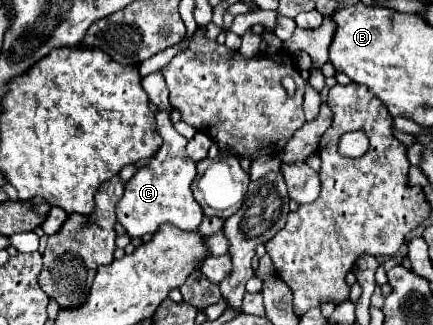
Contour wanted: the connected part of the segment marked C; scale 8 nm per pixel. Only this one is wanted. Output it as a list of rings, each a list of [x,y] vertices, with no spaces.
[[[151,73],[151,75],[143,77],[143,89],[149,95],[151,103],[155,103],[159,107],[155,117],[157,117],[157,129],[163,139],[163,145],[153,155],[151,163],[147,167],[141,167],[125,183],[125,193],[121,197],[121,201],[117,203],[117,221],[125,227],[125,231],[129,233],[131,239],[137,239],[143,235],[153,235],[165,223],[175,225],[183,231],[193,231],[203,221],[203,209],[199,207],[199,203],[195,201],[193,191],[191,191],[191,183],[195,179],[195,163],[185,153],[187,139],[173,129],[173,123],[171,123],[173,107],[169,103],[169,91],[165,87],[163,75]]]

